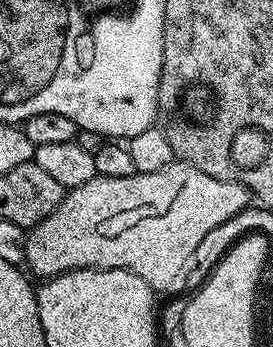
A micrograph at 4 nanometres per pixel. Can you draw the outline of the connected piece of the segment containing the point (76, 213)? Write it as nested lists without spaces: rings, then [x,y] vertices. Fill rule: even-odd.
[[[179,159],[170,167],[162,167],[162,171],[153,173],[136,172],[122,179],[97,175],[82,183],[82,187],[67,190],[55,211],[42,223],[27,230],[26,269],[33,278],[39,279],[72,273],[76,269],[128,269],[157,295],[180,293],[193,280],[195,252],[202,239],[249,205],[247,185],[236,179],[219,181],[214,175],[206,175],[206,171],[198,171],[198,167]]]

